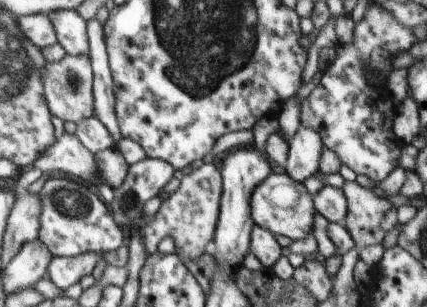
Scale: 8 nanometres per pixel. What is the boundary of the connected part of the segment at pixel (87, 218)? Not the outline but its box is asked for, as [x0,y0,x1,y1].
[39,178,123,257]

